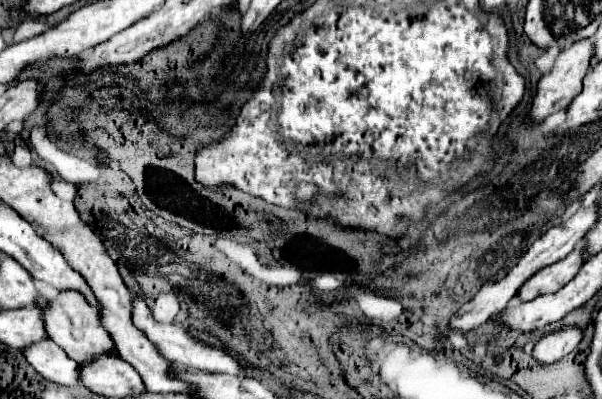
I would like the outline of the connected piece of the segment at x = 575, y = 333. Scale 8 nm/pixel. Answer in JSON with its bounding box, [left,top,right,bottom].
[532,327,582,365]

